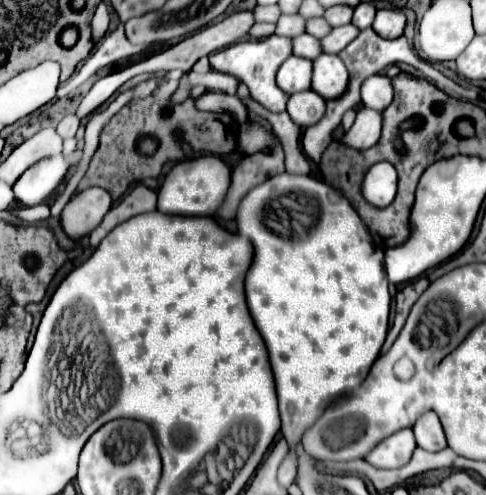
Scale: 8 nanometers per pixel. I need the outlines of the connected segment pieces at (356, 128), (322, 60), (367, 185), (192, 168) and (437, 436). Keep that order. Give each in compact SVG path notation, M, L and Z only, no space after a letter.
M359 108L357 120L345 132L345 136L341 138L341 144L349 146L349 148L365 150L365 148L371 148L373 144L377 144L379 136L381 136L381 112L371 110L371 108L369 110Z
M321 54L313 60L313 90L325 100L339 98L347 90L347 68L337 54Z
M379 162L369 168L363 180L363 196L367 202L373 206L387 206L389 200L393 200L396 195L398 175L393 164L389 162Z
M207 154L179 162L165 174L165 180L159 188L157 210L163 214L179 214L179 216L213 216L217 208L223 204L229 184L231 184L231 168L219 156Z
M425 412L413 426L417 444L429 452L439 452L447 446L439 416L435 412Z

